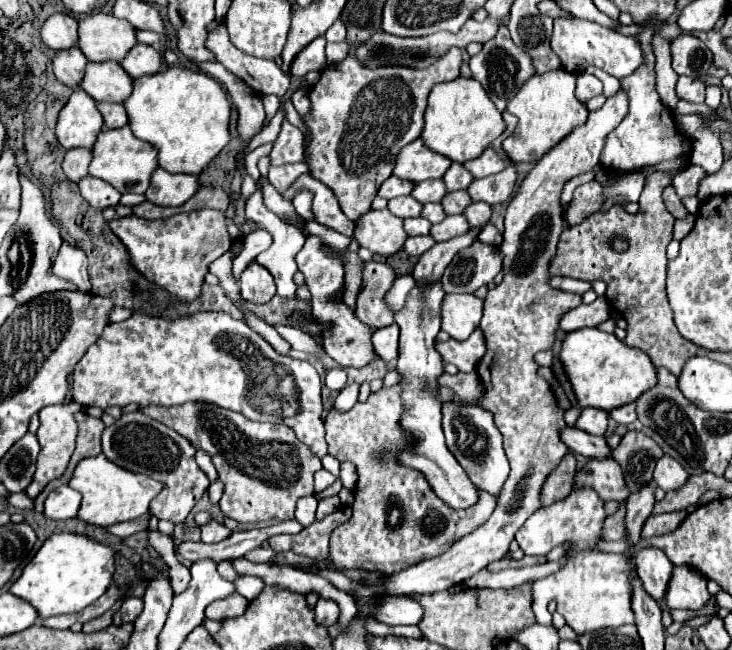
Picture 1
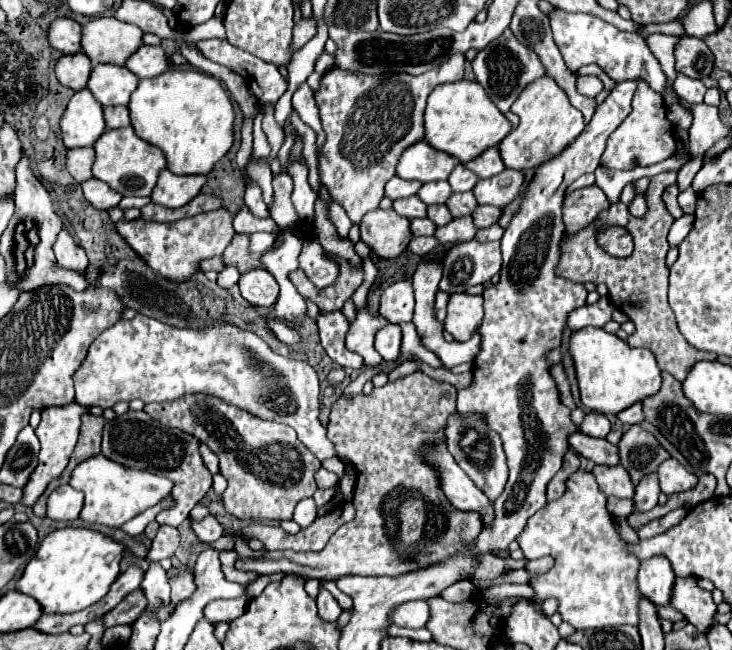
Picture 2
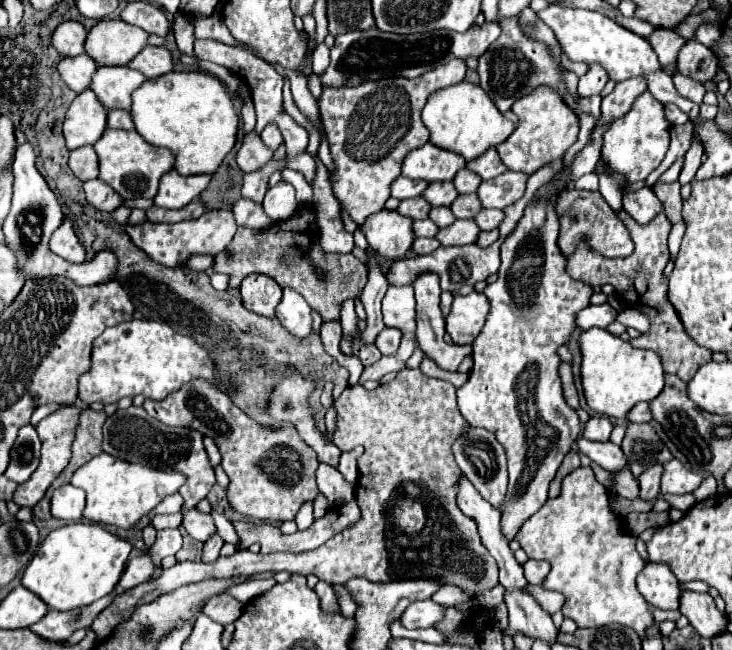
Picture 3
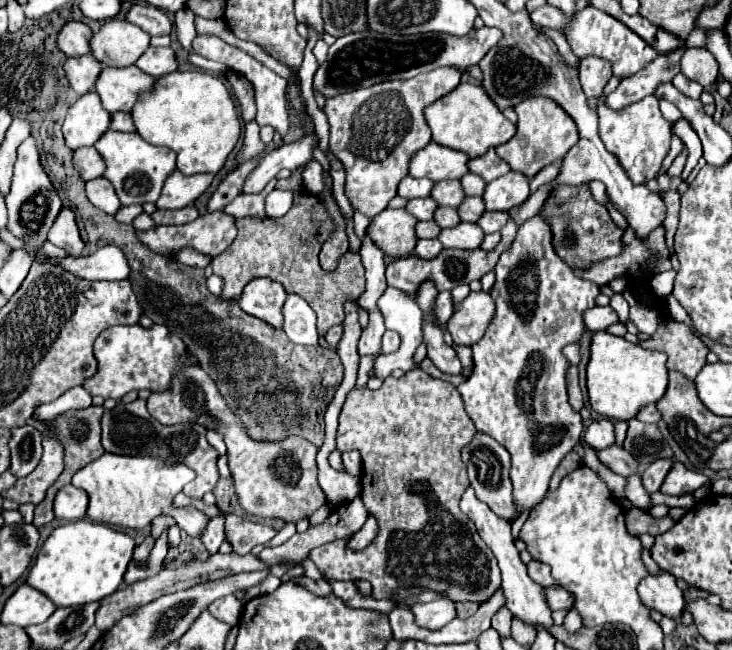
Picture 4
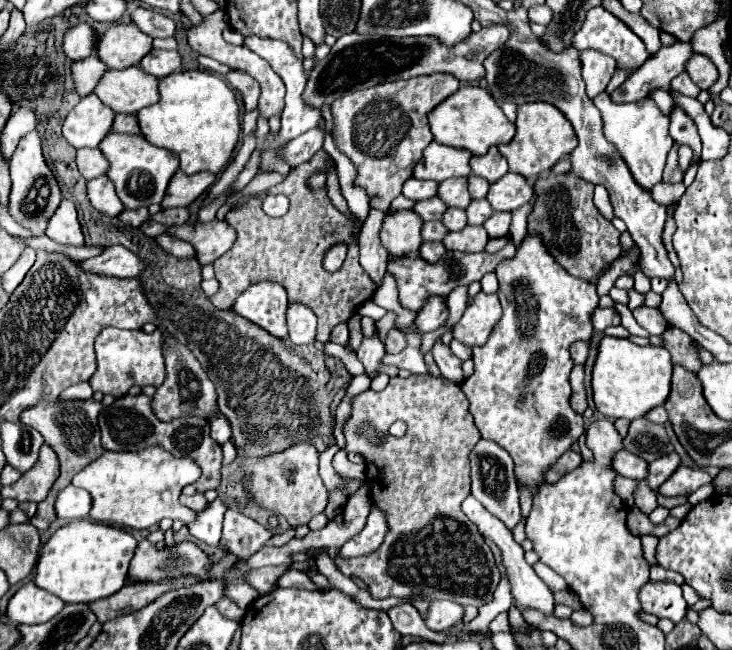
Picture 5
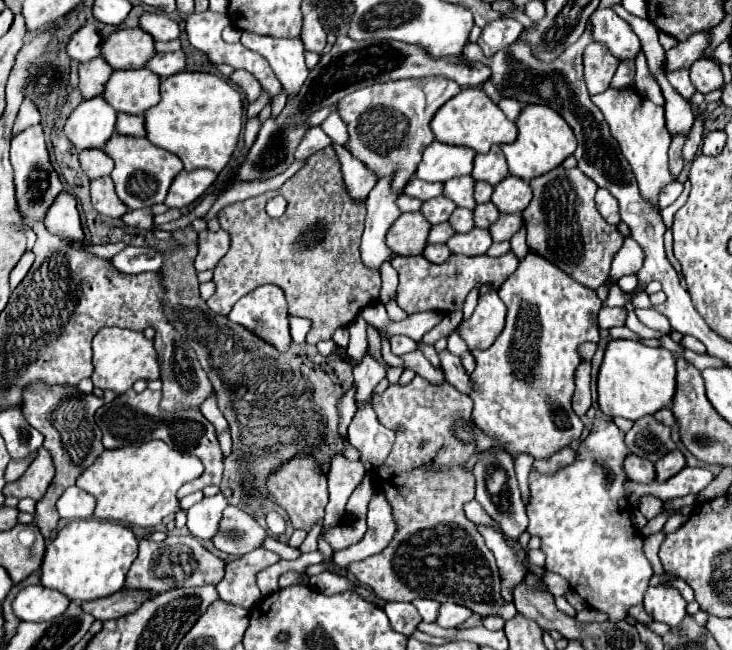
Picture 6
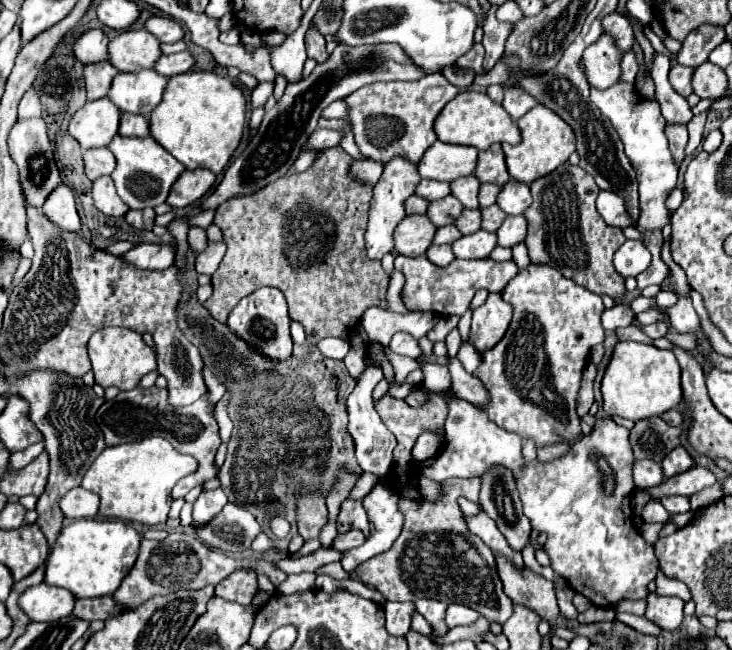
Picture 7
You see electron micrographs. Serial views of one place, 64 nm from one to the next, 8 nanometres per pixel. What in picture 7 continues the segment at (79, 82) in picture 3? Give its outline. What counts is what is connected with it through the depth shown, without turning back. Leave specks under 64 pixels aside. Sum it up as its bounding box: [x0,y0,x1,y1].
[84,62,118,100]

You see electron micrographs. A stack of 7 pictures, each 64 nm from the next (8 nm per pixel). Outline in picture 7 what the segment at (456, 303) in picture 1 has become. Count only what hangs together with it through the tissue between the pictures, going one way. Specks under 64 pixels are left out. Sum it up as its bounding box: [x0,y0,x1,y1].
[470,294,512,352]

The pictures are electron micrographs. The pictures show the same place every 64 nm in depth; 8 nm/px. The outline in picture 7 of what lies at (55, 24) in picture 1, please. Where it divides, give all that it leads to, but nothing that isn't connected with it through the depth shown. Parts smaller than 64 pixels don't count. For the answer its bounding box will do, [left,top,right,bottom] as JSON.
[74,30,108,64]

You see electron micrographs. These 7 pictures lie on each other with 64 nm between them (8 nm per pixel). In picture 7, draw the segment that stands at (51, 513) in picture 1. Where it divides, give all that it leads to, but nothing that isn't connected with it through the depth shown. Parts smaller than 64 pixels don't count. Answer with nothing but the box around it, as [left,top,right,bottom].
[60,486,98,518]

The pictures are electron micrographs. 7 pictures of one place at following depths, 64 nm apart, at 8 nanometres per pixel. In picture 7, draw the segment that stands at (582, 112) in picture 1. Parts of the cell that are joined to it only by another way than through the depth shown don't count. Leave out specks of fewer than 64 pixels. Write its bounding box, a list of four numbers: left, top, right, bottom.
[502,106,576,184]

